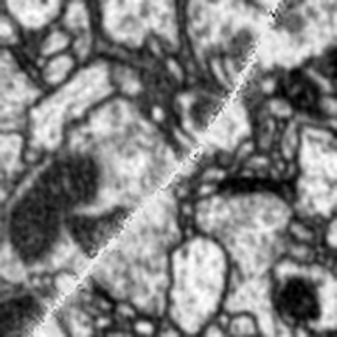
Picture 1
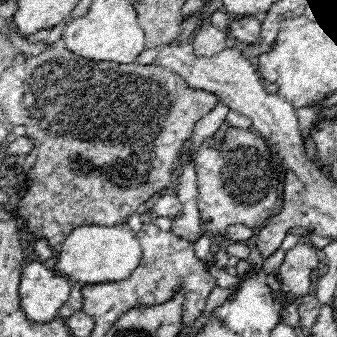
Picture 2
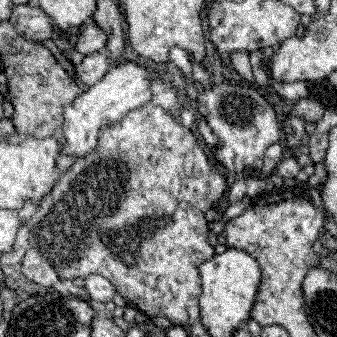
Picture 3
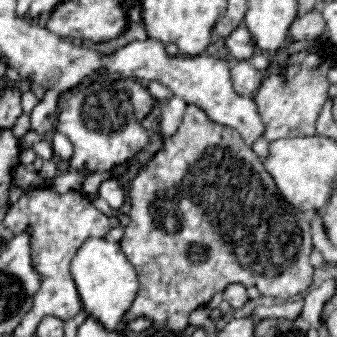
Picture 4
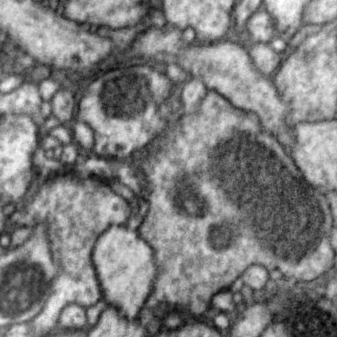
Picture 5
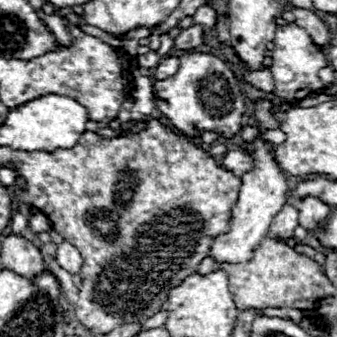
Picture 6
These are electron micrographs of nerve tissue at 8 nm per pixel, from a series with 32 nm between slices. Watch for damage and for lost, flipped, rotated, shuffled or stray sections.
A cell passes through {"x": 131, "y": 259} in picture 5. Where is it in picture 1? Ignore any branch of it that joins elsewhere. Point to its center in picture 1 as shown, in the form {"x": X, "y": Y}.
{"x": 200, "y": 272}

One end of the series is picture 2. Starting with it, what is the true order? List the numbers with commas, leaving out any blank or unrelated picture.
2, 4, 5, 6, 3, 1

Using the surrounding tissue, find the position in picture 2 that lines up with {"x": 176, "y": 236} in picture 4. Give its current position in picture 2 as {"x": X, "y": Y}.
{"x": 103, "y": 172}

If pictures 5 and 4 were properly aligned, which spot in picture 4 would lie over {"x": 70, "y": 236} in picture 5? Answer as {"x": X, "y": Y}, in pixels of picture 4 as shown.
{"x": 48, "y": 250}

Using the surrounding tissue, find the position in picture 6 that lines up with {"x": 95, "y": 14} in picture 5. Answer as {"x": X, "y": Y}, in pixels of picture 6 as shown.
{"x": 284, "y": 55}

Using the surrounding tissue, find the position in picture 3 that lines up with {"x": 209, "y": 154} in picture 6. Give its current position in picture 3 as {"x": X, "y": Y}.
{"x": 184, "y": 129}

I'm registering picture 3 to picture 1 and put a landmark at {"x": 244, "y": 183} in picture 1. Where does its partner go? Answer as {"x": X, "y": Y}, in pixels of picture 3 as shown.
{"x": 275, "y": 194}

